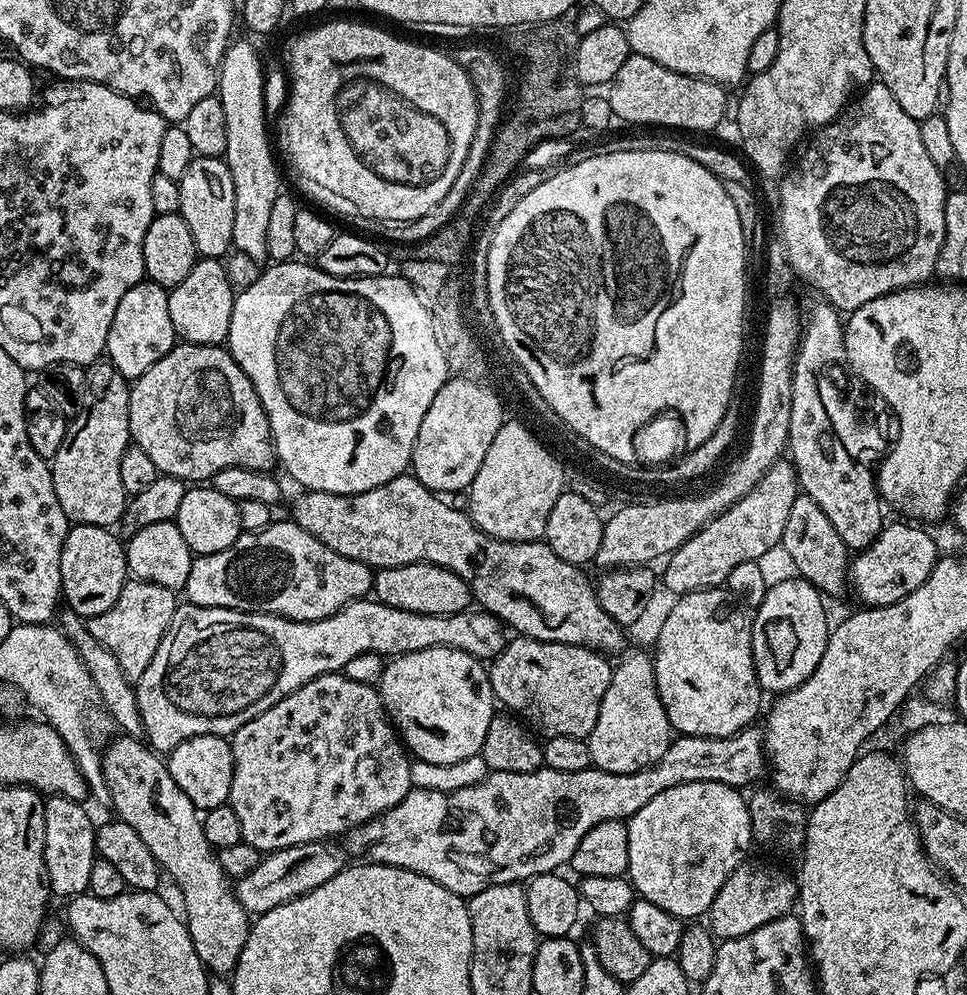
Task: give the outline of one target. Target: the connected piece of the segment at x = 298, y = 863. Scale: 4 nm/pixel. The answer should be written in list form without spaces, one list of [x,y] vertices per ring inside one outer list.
[[[315,840],[300,844],[298,847],[284,847],[267,853],[261,857],[254,870],[250,870],[249,874],[235,881],[232,888],[235,897],[249,915],[257,916],[269,912],[276,906],[322,886],[322,882],[330,882],[334,874],[338,874],[346,867],[344,860],[346,852],[341,845],[340,848],[336,842]]]

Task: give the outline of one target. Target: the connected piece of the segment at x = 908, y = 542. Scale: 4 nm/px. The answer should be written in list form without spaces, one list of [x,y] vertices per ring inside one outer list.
[[[885,523],[870,547],[859,549],[851,557],[850,584],[853,589],[856,587],[865,605],[893,604],[906,598],[906,594],[918,590],[918,586],[926,582],[930,570],[934,570],[938,559],[935,538],[915,523],[900,523],[904,524]]]

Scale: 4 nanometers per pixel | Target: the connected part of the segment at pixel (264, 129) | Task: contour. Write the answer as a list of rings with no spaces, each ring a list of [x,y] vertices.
[[[238,40],[229,43],[218,73],[218,95],[222,114],[226,114],[226,150],[222,159],[228,163],[230,178],[234,178],[232,248],[252,260],[260,260],[268,256],[266,229],[274,198],[282,194],[282,172],[274,155],[273,141],[268,141],[268,120],[264,117],[264,68],[255,46]]]

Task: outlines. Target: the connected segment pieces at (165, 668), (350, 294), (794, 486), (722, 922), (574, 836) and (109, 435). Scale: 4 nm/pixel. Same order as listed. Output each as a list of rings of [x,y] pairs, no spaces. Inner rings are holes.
[[[365,598],[362,600],[352,600],[342,610],[330,614],[330,618],[321,620],[288,620],[284,616],[270,616],[266,612],[239,612],[237,608],[203,608],[197,604],[187,602],[181,603],[177,607],[172,624],[168,628],[168,633],[162,638],[150,666],[146,666],[146,674],[142,674],[140,680],[135,681],[138,710],[141,714],[141,722],[144,727],[143,739],[149,748],[157,754],[167,754],[174,751],[182,742],[186,742],[195,736],[222,736],[231,737],[232,733],[239,730],[246,722],[258,718],[270,706],[274,706],[282,698],[286,698],[294,690],[298,690],[306,682],[310,682],[319,676],[325,676],[328,672],[340,672],[350,658],[358,658],[358,654],[367,652],[377,652],[385,658],[399,658],[411,652],[430,652],[433,650],[451,650],[454,652],[465,652],[481,662],[491,661],[498,653],[503,650],[506,643],[505,625],[501,624],[495,616],[483,610],[465,610],[456,612],[452,616],[442,614],[418,614],[414,610],[398,610],[394,606],[381,604],[375,598]]]
[[[273,263],[271,265],[273,268],[266,269],[249,288],[244,288],[241,292],[239,289],[235,293],[236,301],[230,318],[226,347],[238,362],[238,366],[242,366],[246,378],[250,378],[266,410],[279,467],[284,467],[288,471],[289,478],[301,484],[299,486],[301,489],[357,496],[359,492],[374,490],[374,486],[382,486],[394,477],[405,475],[409,471],[414,442],[418,438],[418,426],[422,426],[422,418],[426,418],[426,410],[430,410],[430,402],[434,402],[434,394],[438,394],[438,390],[442,390],[444,383],[450,379],[448,358],[444,354],[444,347],[436,337],[432,315],[428,313],[426,306],[412,289],[412,285],[403,276],[399,274],[331,276],[315,263],[296,263]]]
[[[781,458],[775,460],[762,474],[762,478],[757,484],[747,492],[738,502],[734,502],[721,516],[715,516],[708,524],[697,530],[691,538],[680,548],[677,548],[671,556],[667,557],[662,572],[662,584],[670,591],[676,592],[677,597],[685,596],[687,592],[697,592],[703,588],[719,588],[727,585],[730,578],[730,570],[734,566],[742,566],[742,562],[763,561],[763,556],[772,547],[779,545],[784,538],[786,530],[786,517],[790,514],[790,506],[794,506],[798,495],[798,481],[796,479],[796,468],[792,465],[791,459]]]
[[[745,862],[732,871],[730,878],[726,878],[722,890],[718,890],[706,913],[706,920],[713,936],[721,941],[733,940],[758,930],[758,926],[766,926],[766,922],[774,922],[789,915],[797,904],[798,884],[793,877],[791,880],[786,873],[776,868],[763,868],[760,864]]]
[[[759,727],[743,728],[740,732],[734,733],[733,736],[686,736],[680,734],[669,743],[666,754],[662,754],[662,758],[658,758],[658,762],[654,762],[648,768],[643,768],[641,772],[614,774],[613,772],[604,772],[595,766],[577,772],[559,772],[553,768],[540,767],[536,771],[528,773],[489,771],[488,775],[479,780],[478,783],[453,792],[413,787],[412,791],[406,794],[406,798],[402,798],[402,802],[398,802],[398,806],[390,806],[390,810],[386,810],[381,816],[375,816],[374,819],[367,820],[366,823],[360,824],[356,828],[348,829],[346,848],[351,855],[353,852],[356,858],[367,858],[377,864],[393,864],[395,868],[405,868],[411,872],[417,872],[434,882],[438,882],[438,886],[446,886],[446,890],[467,898],[495,884],[528,882],[533,876],[555,873],[557,870],[563,869],[563,864],[565,867],[571,861],[574,850],[578,850],[578,842],[582,842],[582,838],[595,824],[607,820],[627,821],[638,810],[642,810],[642,806],[646,806],[646,802],[650,802],[650,798],[658,798],[658,794],[662,794],[662,790],[670,790],[674,786],[682,786],[686,782],[718,782],[740,790],[743,789],[743,784],[753,783],[752,785],[755,785],[757,783],[755,780],[763,772],[765,775],[766,753],[764,750],[764,734]]]
[[[97,362],[87,365],[88,377],[84,387],[82,405],[84,409],[71,417],[66,438],[58,446],[58,454],[50,461],[54,494],[72,524],[89,524],[112,528],[119,525],[124,518],[126,493],[122,486],[122,454],[130,446],[128,435],[128,389],[130,381],[110,362]]]

